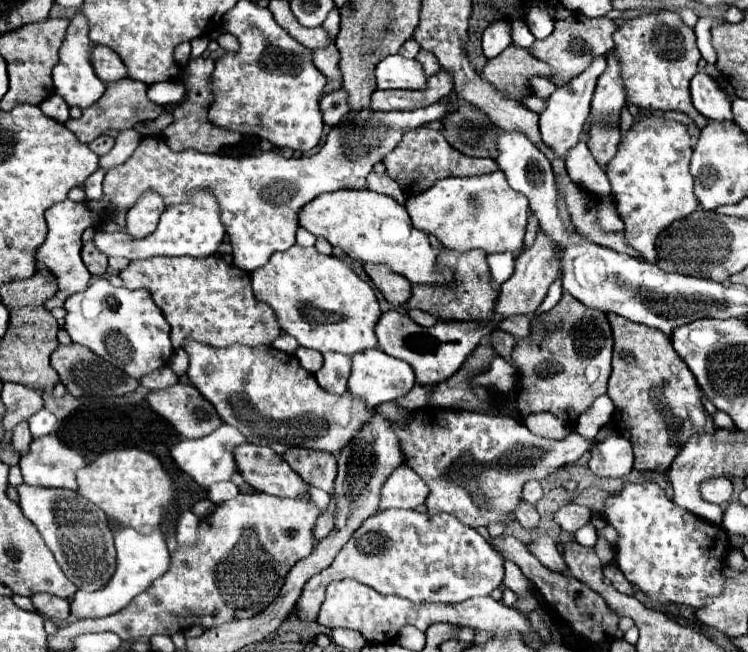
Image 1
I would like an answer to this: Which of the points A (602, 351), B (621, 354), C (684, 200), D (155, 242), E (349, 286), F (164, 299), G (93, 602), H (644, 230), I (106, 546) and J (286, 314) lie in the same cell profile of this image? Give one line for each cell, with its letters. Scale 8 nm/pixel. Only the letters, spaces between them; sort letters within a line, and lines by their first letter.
A
B
C H
D
E J
F
G
I

